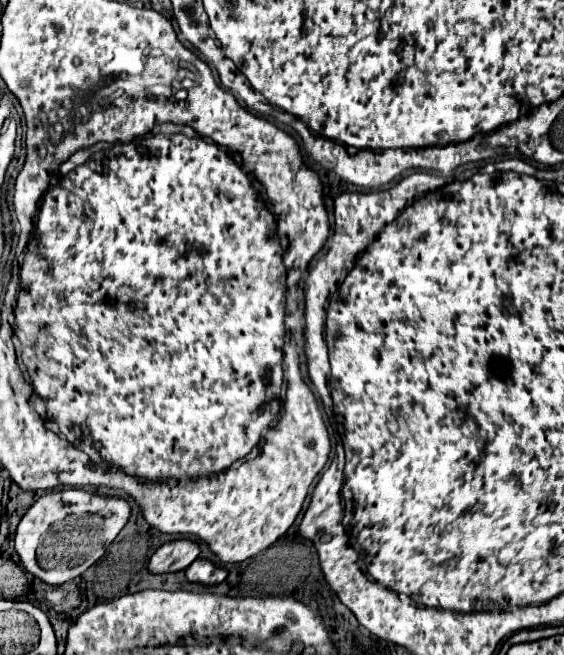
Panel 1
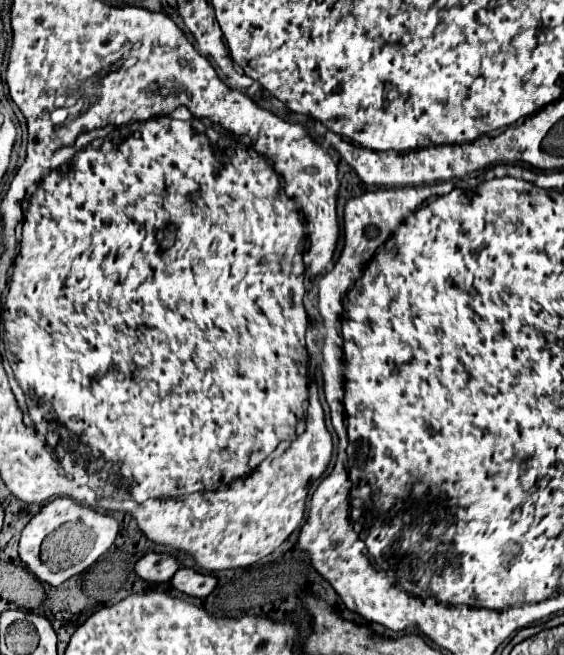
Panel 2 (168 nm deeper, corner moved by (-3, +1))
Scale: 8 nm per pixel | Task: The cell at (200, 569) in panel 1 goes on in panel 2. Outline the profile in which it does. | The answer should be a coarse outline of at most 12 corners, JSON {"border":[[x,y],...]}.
{"border":[[178,569],[170,585],[190,597],[206,597],[216,577]]}

